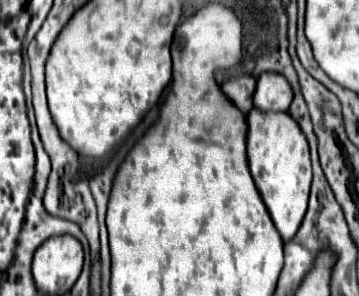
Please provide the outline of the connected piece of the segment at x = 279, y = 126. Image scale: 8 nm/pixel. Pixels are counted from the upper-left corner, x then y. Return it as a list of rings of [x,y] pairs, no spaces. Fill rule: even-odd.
[[[256,107],[248,113],[248,161],[254,183],[280,237],[290,241],[304,219],[312,183],[308,139],[300,125],[290,117],[290,113],[262,113]]]

